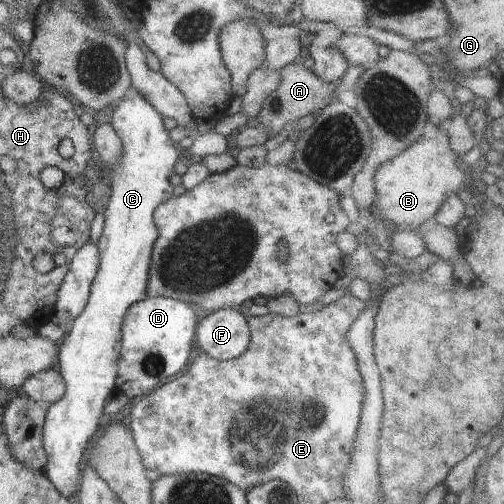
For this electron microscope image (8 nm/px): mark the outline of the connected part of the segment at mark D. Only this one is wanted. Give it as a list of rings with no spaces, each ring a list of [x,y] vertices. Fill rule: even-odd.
[[[148,296],[128,308],[121,322],[116,392],[124,394],[129,400],[135,400],[136,396],[143,396],[184,372],[192,360],[190,348],[200,322],[194,309],[178,299]]]

